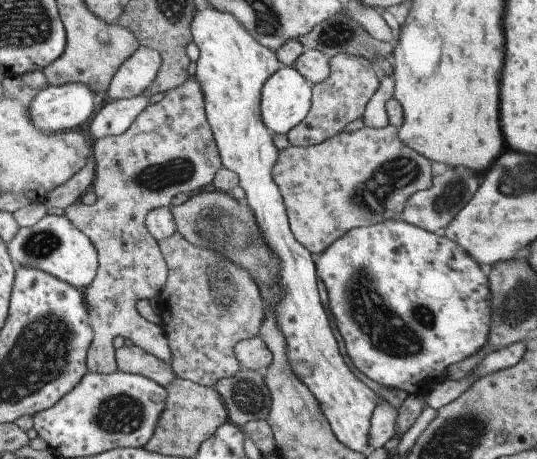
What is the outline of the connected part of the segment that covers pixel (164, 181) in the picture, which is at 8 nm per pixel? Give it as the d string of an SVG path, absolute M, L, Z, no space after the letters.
M196 79L187 80L183 86L178 89L170 90L166 93L166 97L162 101L154 101L153 104L149 105L138 117L133 126L124 132L122 135L108 136L107 138L100 138L94 141L93 155L96 158L96 179L93 186L93 191L96 193L97 200L93 205L87 205L81 203L81 201L74 202L71 206L68 206L65 210L65 214L71 219L71 222L75 223L75 226L79 227L91 240L94 245L98 248L98 255L100 256L100 267L98 268L98 274L95 280L85 289L84 293L87 294L87 302L92 318L92 325L94 326L94 342L91 345L90 353L88 354L88 370L91 373L101 373L104 375L110 375L118 371L118 362L116 360L116 349L114 345L115 338L123 337L133 340L135 344L140 347L146 348L151 351L154 355L157 355L160 359L165 362L173 364L174 355L170 347L170 342L166 336L166 331L163 325L152 323L143 316L143 313L139 310L139 305L143 300L149 299L150 301L154 298L158 298L162 293L162 290L167 284L170 267L167 264L163 254L161 254L161 248L159 248L159 242L151 234L146 225L147 215L159 207L170 207L173 198L177 194L185 194L190 196L199 190L210 189L215 177L218 172L224 167L222 162L222 154L218 149L218 142L214 137L214 128L210 125L208 114L206 111L206 98L204 97L201 83Z

